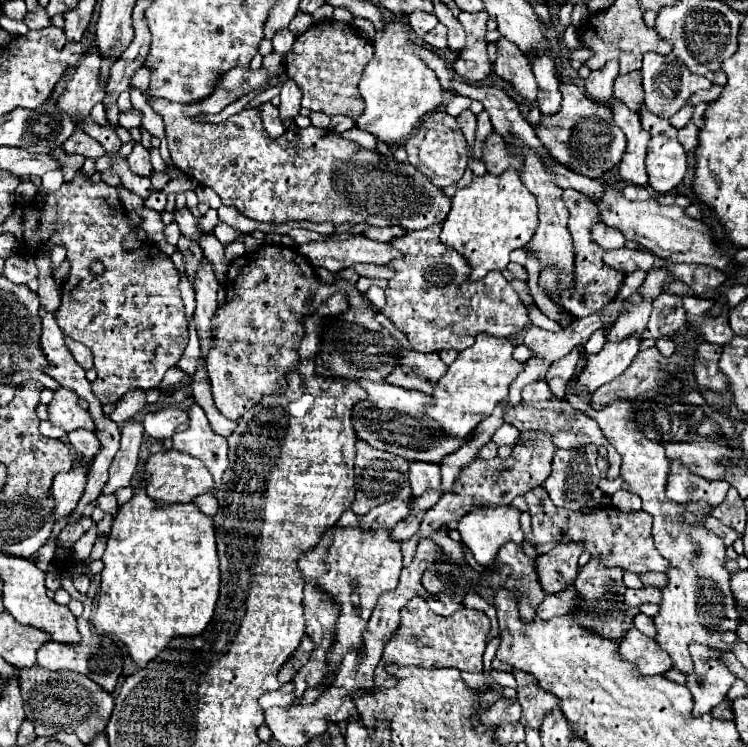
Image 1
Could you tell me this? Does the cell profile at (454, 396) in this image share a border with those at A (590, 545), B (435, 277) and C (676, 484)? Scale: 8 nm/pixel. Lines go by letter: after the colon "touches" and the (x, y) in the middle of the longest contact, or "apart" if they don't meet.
A: apart
B: touches (487, 333)
C: apart

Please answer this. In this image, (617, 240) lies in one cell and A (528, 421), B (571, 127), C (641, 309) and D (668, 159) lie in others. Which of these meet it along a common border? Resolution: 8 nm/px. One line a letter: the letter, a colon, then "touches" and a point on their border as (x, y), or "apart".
A: apart
B: apart
C: apart
D: apart

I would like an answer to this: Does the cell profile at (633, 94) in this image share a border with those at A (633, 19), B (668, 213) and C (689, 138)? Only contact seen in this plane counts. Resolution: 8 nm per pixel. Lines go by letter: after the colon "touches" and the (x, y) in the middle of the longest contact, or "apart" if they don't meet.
A: touches (629, 71)
B: apart
C: apart

